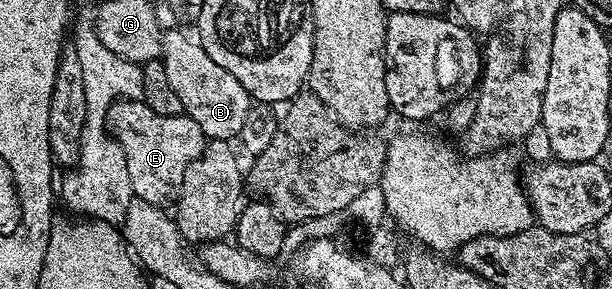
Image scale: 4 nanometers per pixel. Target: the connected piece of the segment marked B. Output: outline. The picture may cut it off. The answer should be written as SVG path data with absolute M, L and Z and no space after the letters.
M167 29L163 34L161 58L169 85L180 98L184 114L197 122L204 138L229 141L242 134L245 118L253 106L252 97L231 73L226 73L205 53L198 40L189 39L181 31Z

